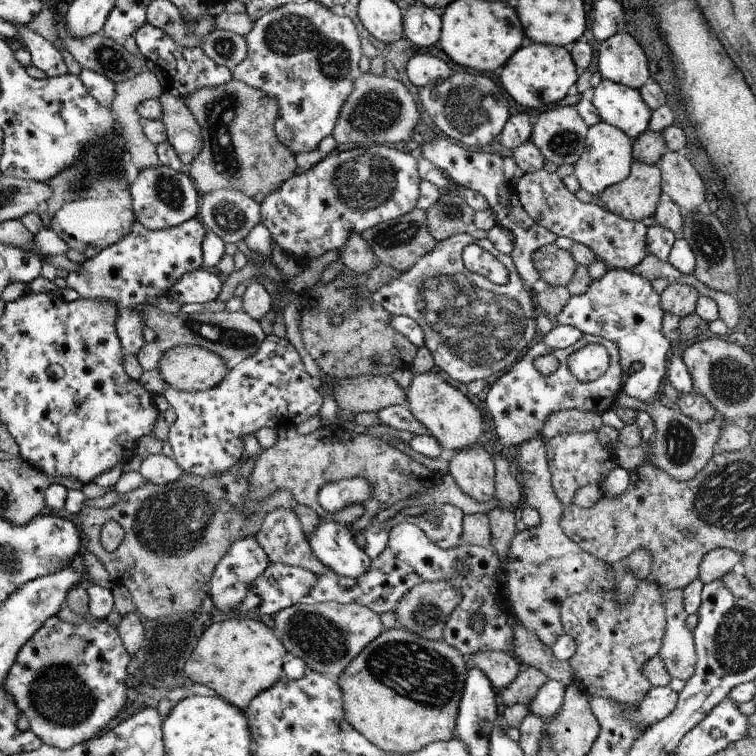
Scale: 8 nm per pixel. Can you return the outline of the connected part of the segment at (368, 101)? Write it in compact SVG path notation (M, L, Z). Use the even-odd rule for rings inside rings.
M370 70L356 78L354 90L344 102L332 136L338 144L362 142L367 145L397 144L413 139L419 120L420 110L406 85L383 74Z

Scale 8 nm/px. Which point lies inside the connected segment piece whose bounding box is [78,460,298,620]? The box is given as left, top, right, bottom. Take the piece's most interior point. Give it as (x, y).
(176, 534)

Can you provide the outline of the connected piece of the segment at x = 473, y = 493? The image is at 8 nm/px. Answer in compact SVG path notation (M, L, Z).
M480 443L447 455L450 462L448 474L454 477L465 495L478 503L495 497L495 458L492 458Z

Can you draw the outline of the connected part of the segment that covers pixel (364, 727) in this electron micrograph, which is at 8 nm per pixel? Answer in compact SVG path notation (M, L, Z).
M403 627L384 630L339 676L346 721L371 744L394 755L417 752L431 743L450 741L469 666L462 654L442 639L421 638Z

